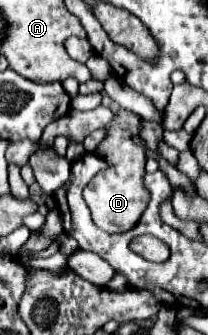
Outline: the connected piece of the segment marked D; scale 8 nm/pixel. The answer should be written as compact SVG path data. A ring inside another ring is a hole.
M120 108L112 122L106 126L106 138L96 146L96 154L104 158L108 164L106 170L100 170L84 188L84 202L92 212L92 222L104 232L126 232L136 226L142 210L146 210L146 202L150 194L146 194L146 186L142 186L142 176L146 174L146 150L134 142L140 136L142 120L130 110Z

